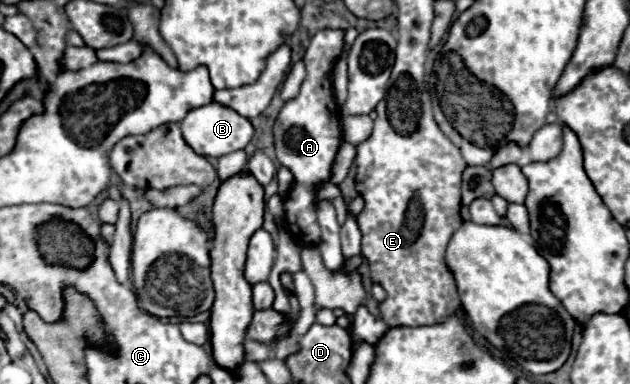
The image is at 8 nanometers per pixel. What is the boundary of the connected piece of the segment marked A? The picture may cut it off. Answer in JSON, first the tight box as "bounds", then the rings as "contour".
{"bounds":[274,29,344,245],"contour":[[[320,29],[304,55],[306,79],[298,97],[286,101],[274,123],[274,145],[280,165],[294,173],[294,185],[290,199],[286,201],[286,227],[302,245],[320,243],[320,225],[316,221],[314,191],[320,183],[330,179],[336,151],[342,143],[340,131],[340,107],[332,91],[332,69],[344,47],[344,29]]]}

